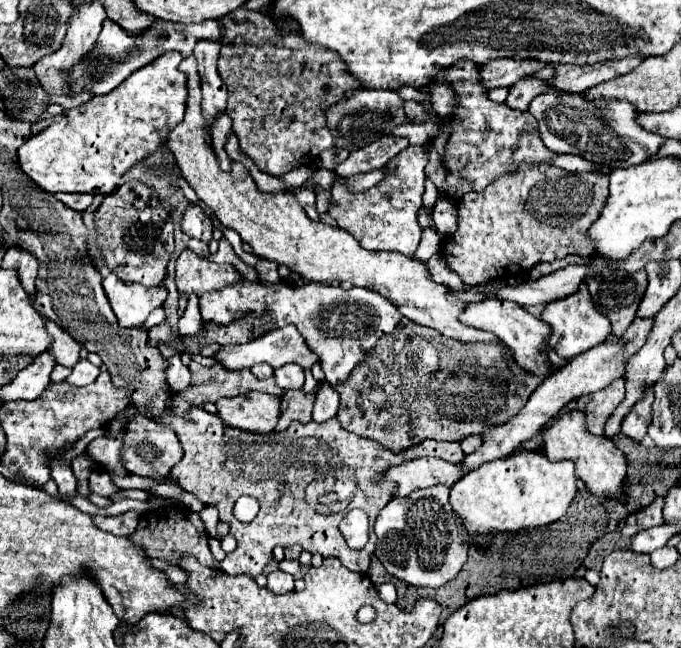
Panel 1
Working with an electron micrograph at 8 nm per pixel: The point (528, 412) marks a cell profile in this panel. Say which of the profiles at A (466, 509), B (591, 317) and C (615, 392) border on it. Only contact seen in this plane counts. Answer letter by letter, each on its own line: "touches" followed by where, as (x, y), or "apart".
A: touches (485, 462)
B: touches (585, 351)
C: touches (591, 393)

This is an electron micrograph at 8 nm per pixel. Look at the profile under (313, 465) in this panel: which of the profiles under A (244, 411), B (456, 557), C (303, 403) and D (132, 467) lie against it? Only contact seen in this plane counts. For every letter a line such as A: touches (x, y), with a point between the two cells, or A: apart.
A: touches (240, 429)
B: touches (381, 510)
C: touches (291, 424)
D: touches (179, 441)

